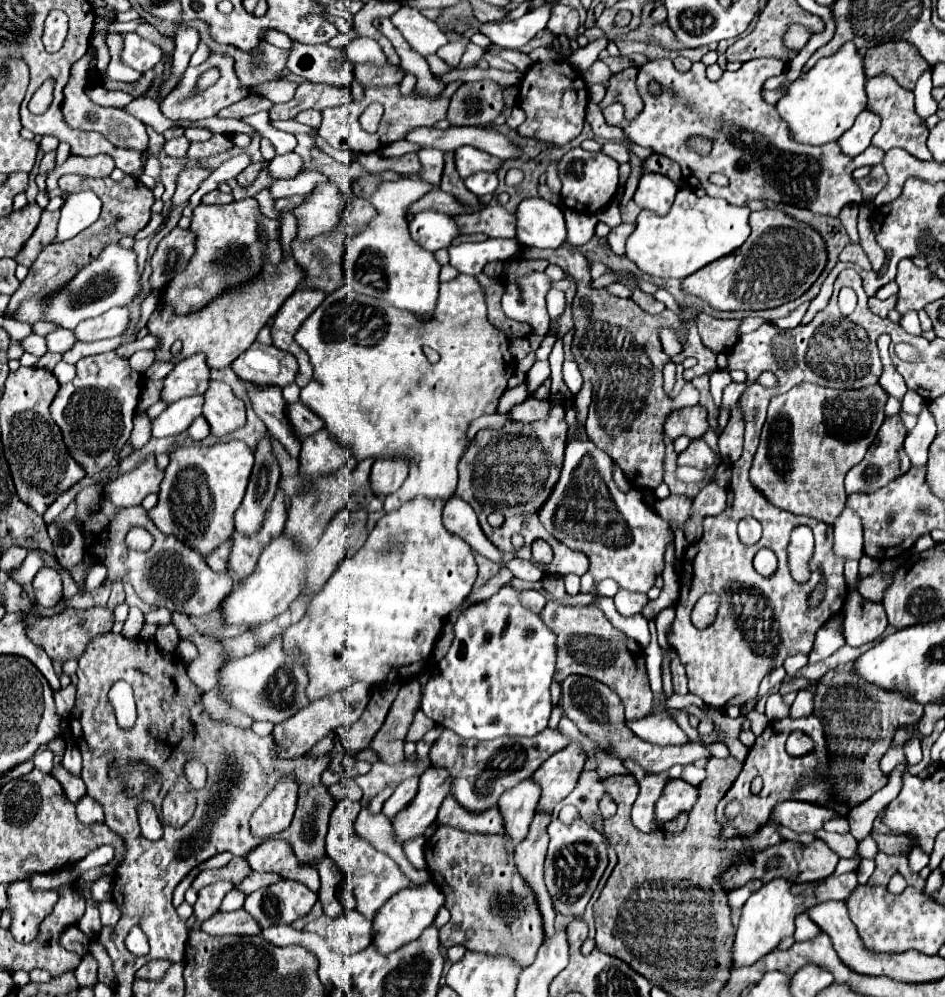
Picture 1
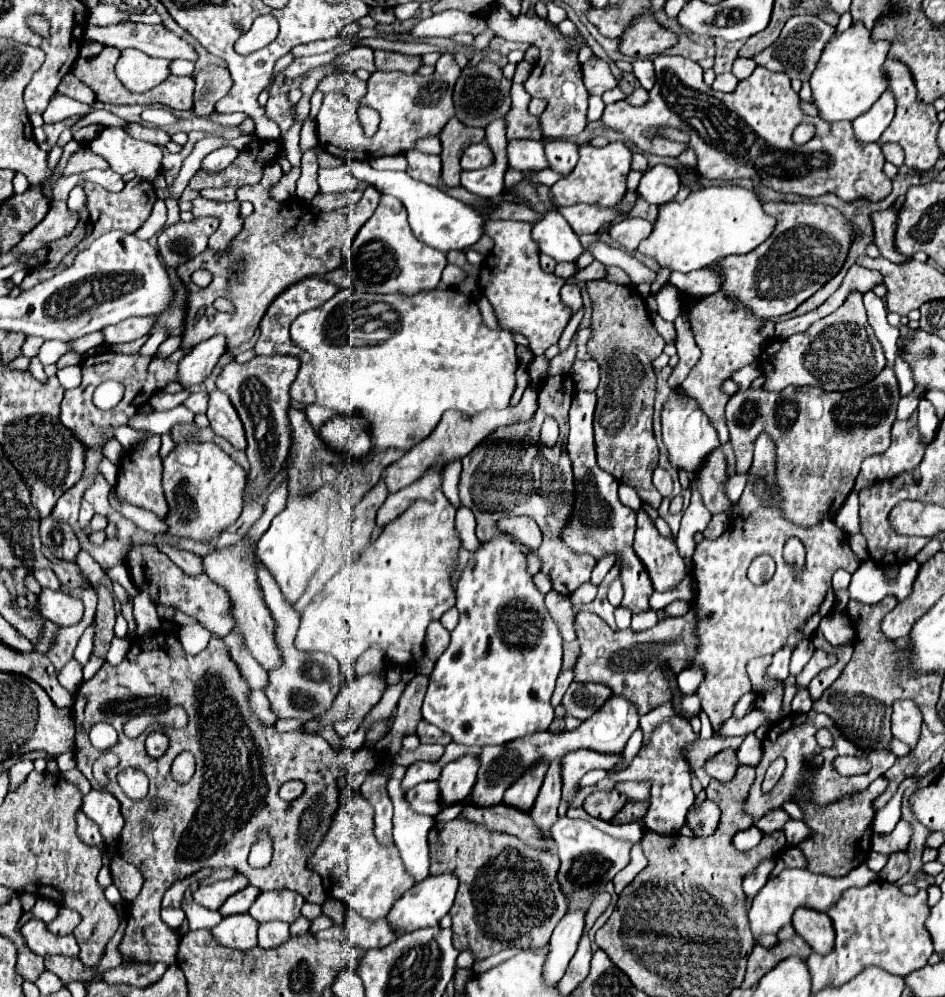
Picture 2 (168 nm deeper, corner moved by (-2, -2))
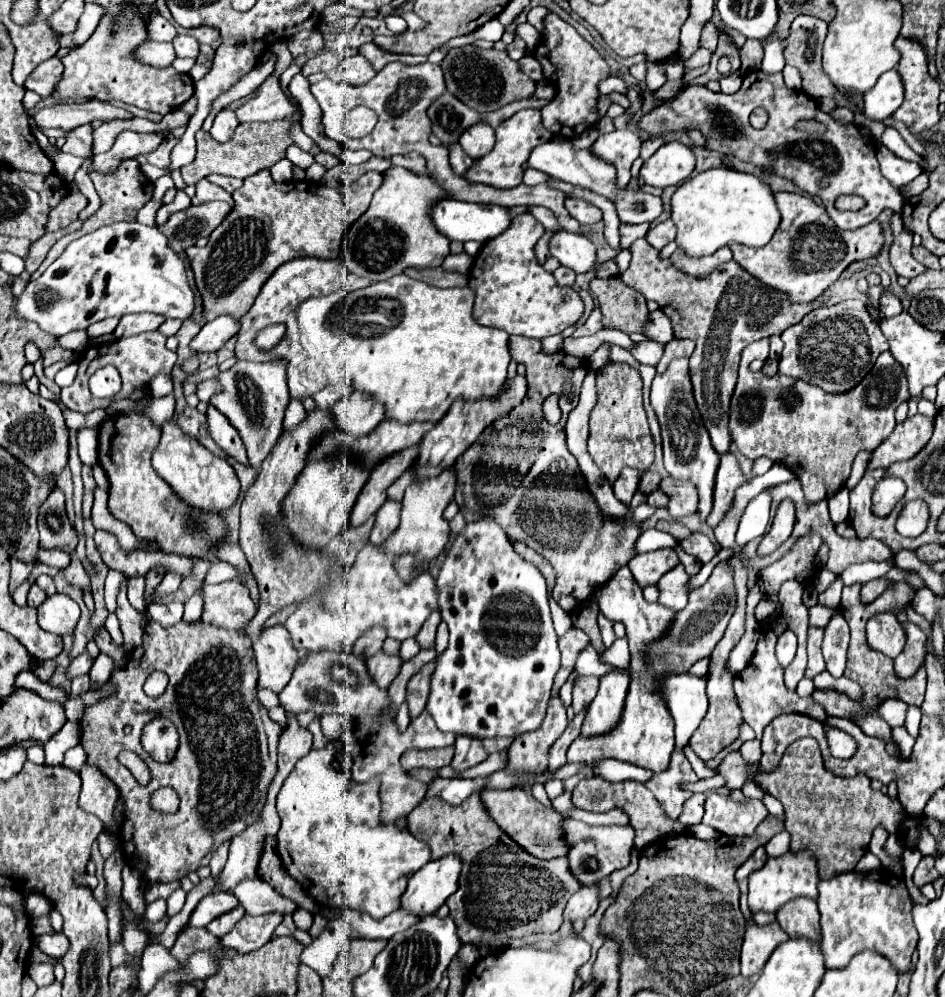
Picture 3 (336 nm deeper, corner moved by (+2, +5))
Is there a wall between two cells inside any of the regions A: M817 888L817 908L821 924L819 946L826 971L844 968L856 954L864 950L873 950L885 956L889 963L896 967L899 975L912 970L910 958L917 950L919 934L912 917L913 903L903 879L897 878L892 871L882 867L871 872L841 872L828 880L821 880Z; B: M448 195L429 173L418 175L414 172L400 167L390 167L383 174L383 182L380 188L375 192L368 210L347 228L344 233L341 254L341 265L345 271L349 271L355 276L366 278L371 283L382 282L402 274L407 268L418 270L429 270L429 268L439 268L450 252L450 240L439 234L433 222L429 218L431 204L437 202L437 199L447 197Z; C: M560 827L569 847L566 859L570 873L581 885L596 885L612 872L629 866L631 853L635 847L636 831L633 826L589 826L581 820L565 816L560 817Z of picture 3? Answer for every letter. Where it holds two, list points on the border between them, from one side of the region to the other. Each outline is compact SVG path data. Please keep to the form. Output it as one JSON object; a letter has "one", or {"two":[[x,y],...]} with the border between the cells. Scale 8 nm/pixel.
{"A":"one","B":"one","C":"one"}

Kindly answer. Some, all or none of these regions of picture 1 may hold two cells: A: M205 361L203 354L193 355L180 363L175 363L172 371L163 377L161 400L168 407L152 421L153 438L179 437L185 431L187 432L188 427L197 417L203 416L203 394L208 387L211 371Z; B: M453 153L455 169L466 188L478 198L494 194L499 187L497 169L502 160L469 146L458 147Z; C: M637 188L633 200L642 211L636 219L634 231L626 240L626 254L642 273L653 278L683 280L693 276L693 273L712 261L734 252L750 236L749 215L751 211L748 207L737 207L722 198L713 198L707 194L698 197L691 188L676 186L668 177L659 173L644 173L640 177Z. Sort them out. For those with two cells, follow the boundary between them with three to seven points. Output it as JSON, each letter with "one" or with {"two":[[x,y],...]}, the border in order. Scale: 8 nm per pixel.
{"A":{"two":[[202,395],[185,396],[168,405]]},"B":{"two":[[496,172],[485,170],[473,172],[463,180]]},"C":{"two":[[680,187],[676,191],[673,203],[665,214],[661,215],[645,208],[642,210]]}}

